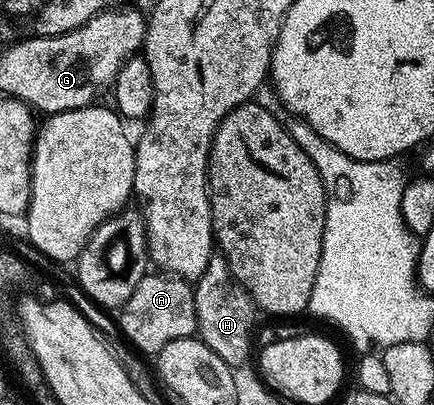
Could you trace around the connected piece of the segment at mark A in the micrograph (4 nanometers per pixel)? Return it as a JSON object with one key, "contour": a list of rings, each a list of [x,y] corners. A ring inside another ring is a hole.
{"contour":[[[146,273],[139,285],[135,285],[135,293],[131,293],[131,297],[127,297],[127,301],[119,308],[119,331],[129,338],[126,339],[128,346],[142,356],[149,357],[156,356],[163,345],[171,345],[171,341],[194,338],[197,318],[193,283],[188,279],[180,279],[178,275]]]}

